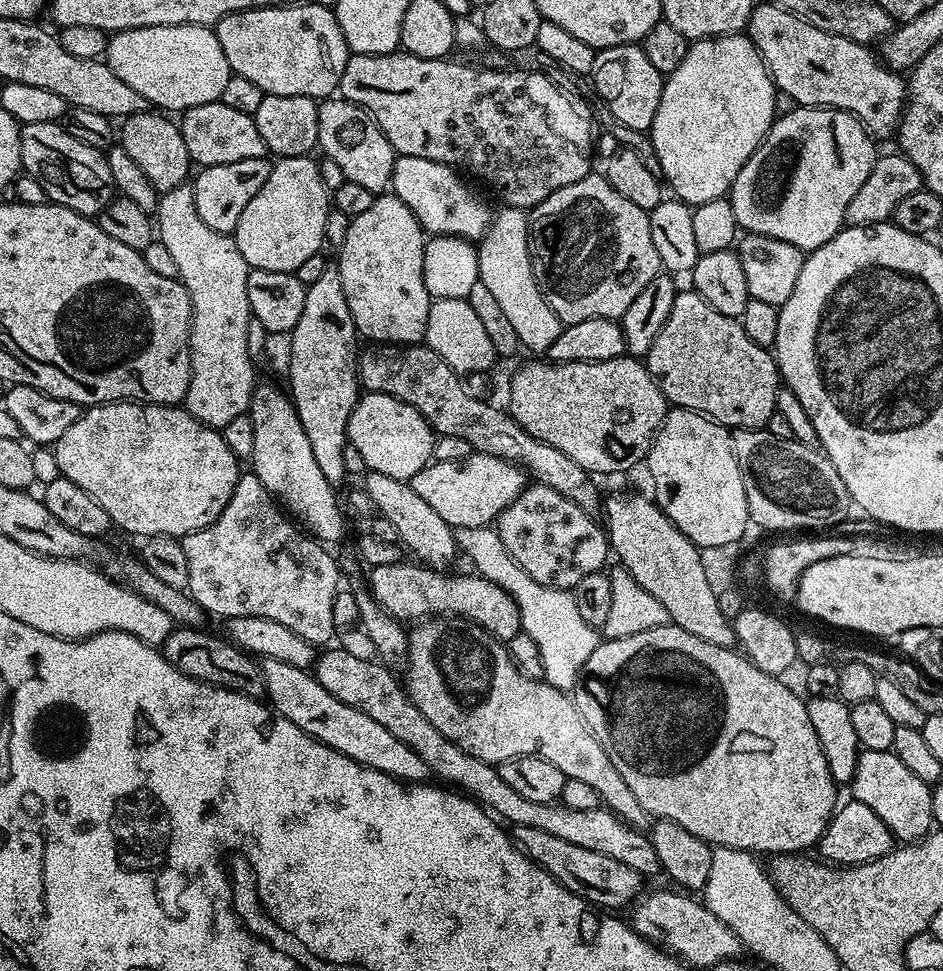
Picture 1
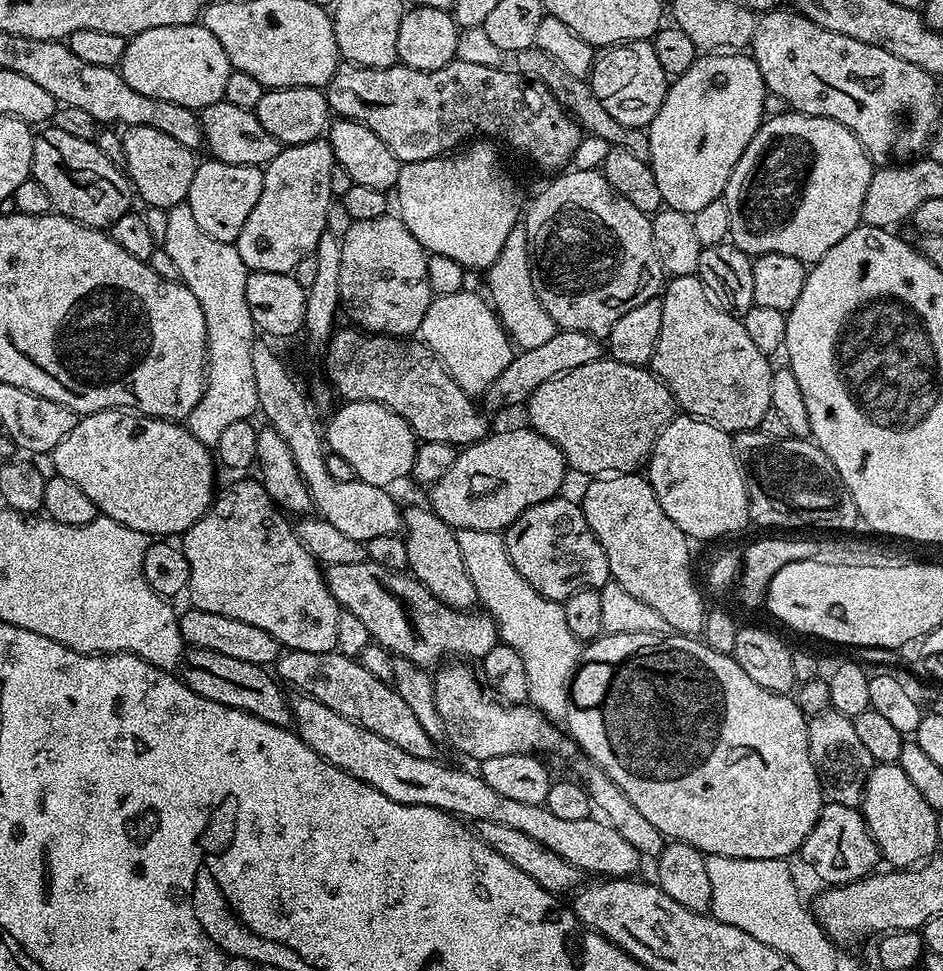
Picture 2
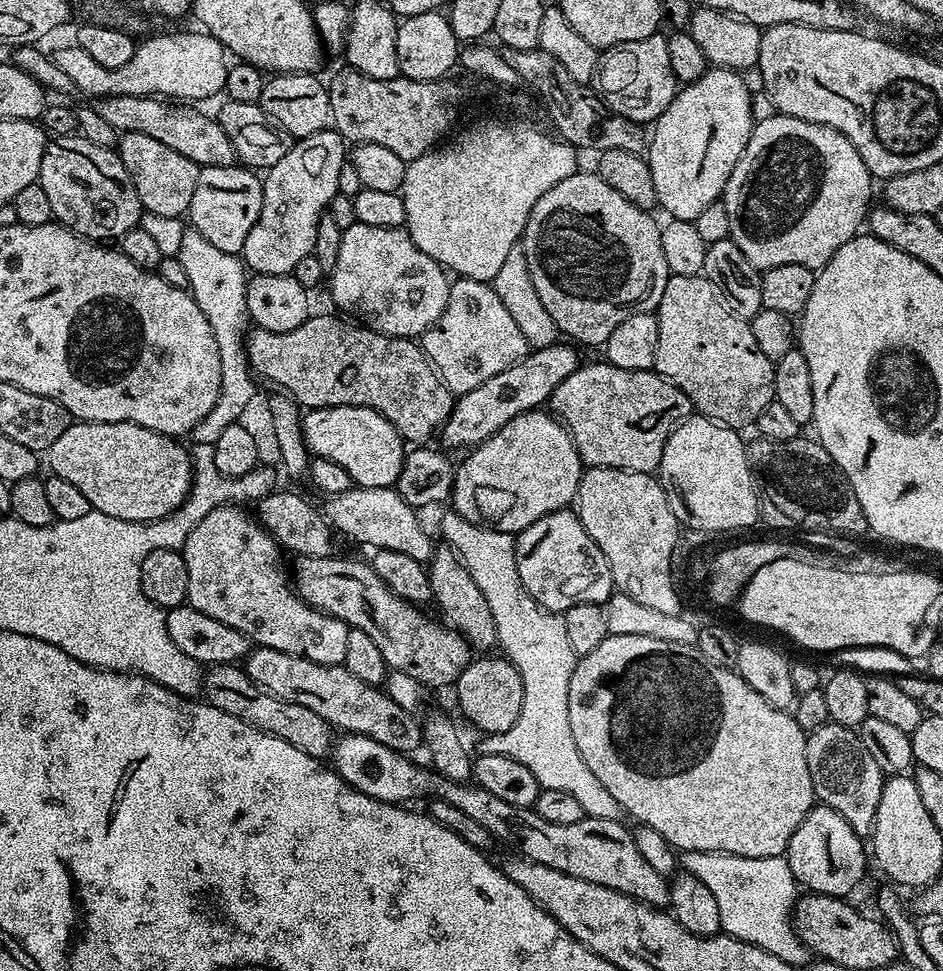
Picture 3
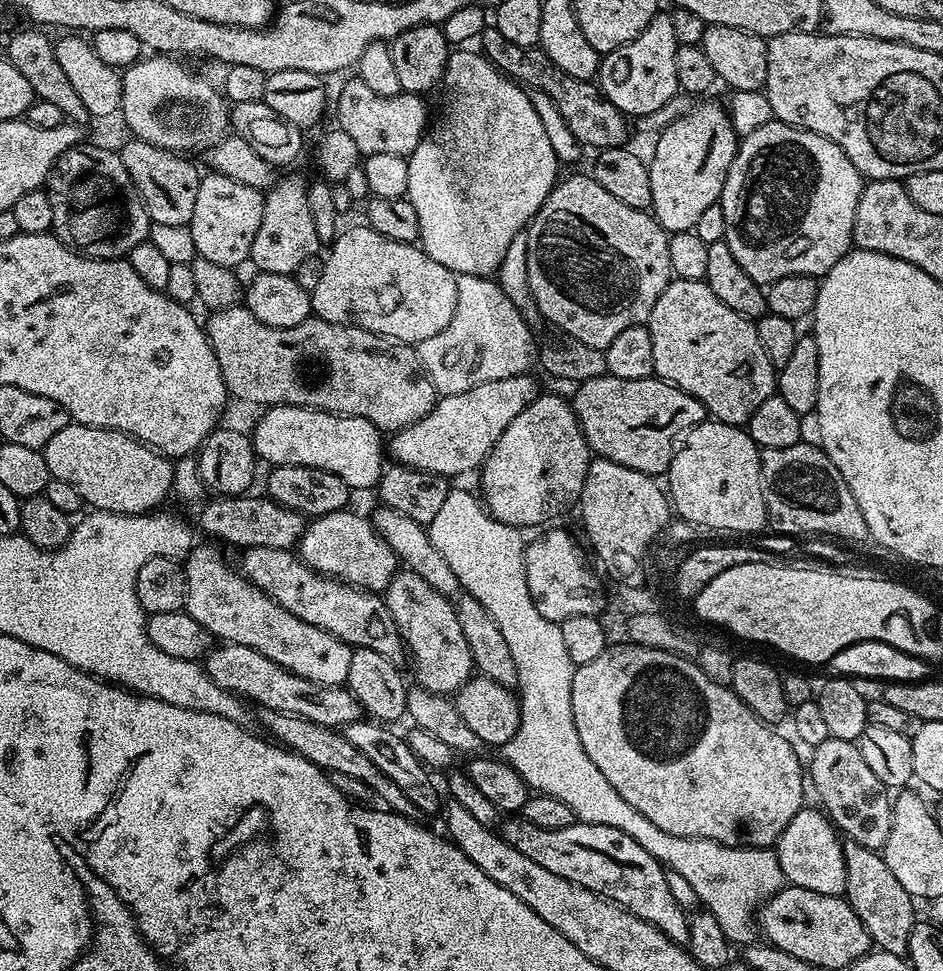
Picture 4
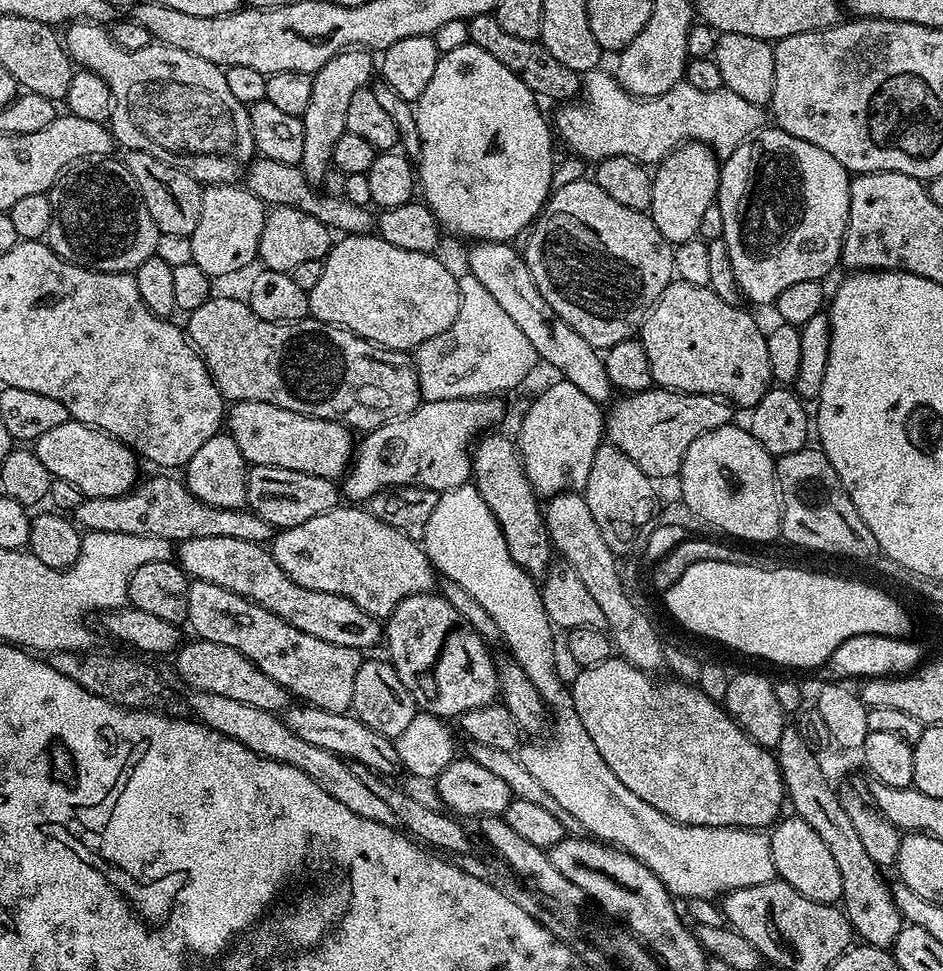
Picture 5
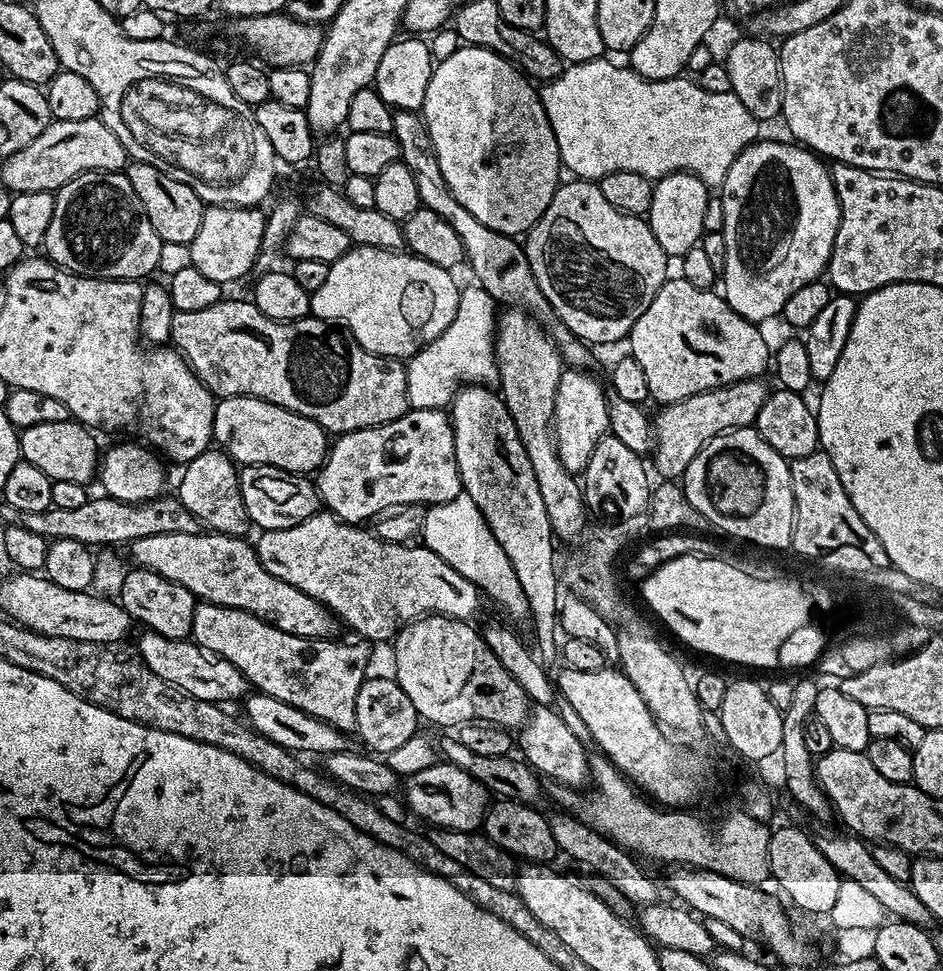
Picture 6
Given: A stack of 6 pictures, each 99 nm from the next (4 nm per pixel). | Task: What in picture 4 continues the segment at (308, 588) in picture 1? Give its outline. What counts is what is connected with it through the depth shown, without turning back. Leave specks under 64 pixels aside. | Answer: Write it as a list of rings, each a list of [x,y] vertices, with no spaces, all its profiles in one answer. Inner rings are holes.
[[[197,543],[182,564],[186,578],[184,608],[194,622],[202,622],[217,641],[250,646],[250,650],[266,654],[270,662],[278,662],[278,666],[310,682],[347,685],[353,645],[318,626],[310,626],[310,622],[302,622],[302,618],[294,618],[290,610],[282,610],[278,602],[258,590],[233,565],[231,568],[215,543],[204,543],[208,544]]]

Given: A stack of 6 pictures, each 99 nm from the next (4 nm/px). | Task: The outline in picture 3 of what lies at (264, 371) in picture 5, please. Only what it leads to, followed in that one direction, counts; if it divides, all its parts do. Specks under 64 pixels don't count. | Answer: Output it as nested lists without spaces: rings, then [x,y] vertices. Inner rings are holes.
[[[309,315],[298,330],[271,332],[253,327],[246,336],[248,357],[253,366],[268,364],[268,368],[285,384],[287,391],[301,405],[309,404],[312,410],[337,408],[351,404],[365,404],[385,412],[396,423],[409,445],[431,444],[437,441],[438,432],[454,418],[454,394],[446,386],[436,365],[424,353],[415,339],[406,336],[387,336],[361,326],[348,318]]]

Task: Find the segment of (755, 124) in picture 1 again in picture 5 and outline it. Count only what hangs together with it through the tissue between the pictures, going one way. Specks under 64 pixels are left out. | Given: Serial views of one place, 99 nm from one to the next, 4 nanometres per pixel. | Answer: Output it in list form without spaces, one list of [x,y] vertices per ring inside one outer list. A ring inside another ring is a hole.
[[[689,142],[672,149],[655,169],[652,178],[652,207],[654,226],[675,246],[697,239],[706,206],[717,203],[720,190],[721,161],[706,144]]]

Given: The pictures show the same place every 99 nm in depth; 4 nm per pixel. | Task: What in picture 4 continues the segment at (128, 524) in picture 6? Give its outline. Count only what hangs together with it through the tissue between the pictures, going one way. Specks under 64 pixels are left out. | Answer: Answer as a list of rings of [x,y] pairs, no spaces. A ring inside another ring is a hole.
[[[247,494],[242,496],[213,495],[208,499],[199,505],[201,508],[196,512],[194,524],[199,531],[201,528],[208,535],[205,537],[211,538],[213,541],[225,540],[226,543],[233,544],[237,550],[257,548],[258,546],[292,550],[299,545],[304,536],[305,517],[290,510],[283,503],[279,504],[269,500],[267,495],[260,497],[252,497]]]

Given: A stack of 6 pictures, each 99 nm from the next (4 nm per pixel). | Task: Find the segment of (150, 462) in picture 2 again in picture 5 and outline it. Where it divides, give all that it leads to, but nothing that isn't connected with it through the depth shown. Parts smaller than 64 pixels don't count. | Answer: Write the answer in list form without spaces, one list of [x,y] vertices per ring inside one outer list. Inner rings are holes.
[[[71,418],[62,426],[49,430],[47,434],[42,434],[42,438],[35,440],[34,451],[53,478],[70,482],[70,486],[78,486],[85,498],[125,496],[138,483],[138,457],[128,445],[121,440],[115,440],[102,430],[79,424]]]

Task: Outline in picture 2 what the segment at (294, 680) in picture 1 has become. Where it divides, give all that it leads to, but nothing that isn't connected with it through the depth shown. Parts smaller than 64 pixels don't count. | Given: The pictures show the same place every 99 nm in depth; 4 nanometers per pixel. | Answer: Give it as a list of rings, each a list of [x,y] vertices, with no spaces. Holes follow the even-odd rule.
[[[296,694],[291,697],[294,731],[301,736],[326,762],[340,768],[346,774],[361,780],[363,784],[374,786],[386,798],[399,804],[421,804],[437,808],[443,812],[451,812],[457,818],[468,822],[498,822],[520,830],[534,838],[534,842],[542,842],[544,848],[560,854],[581,873],[597,872],[600,878],[628,878],[642,863],[642,857],[626,838],[618,835],[603,819],[589,818],[582,822],[569,822],[550,814],[543,804],[527,804],[513,802],[502,794],[494,794],[494,786],[486,786],[486,782],[475,771],[463,772],[460,768],[447,768],[439,759],[427,760],[414,758],[414,754],[406,754],[406,750],[398,750],[394,742],[386,742],[386,738],[378,738],[370,730],[350,722],[350,718],[342,718],[330,706],[322,706],[313,696]]]

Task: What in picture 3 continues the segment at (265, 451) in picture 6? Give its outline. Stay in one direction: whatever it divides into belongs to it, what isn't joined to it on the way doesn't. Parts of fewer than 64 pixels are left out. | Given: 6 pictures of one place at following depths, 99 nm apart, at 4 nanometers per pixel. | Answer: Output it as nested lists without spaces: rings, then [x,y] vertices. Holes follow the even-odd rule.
[[[365,404],[321,408],[312,420],[310,444],[317,457],[338,462],[359,487],[396,488],[406,466],[409,445],[385,412]]]

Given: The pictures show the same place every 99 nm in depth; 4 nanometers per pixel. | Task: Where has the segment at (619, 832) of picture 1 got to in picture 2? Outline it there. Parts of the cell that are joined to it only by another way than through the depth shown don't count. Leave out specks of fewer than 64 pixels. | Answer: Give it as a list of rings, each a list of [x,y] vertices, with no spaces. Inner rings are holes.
[[[284,650],[281,651],[280,658],[274,665],[274,672],[289,689],[291,689],[290,687],[296,688],[292,690],[305,696],[313,696],[315,700],[322,702],[322,706],[330,706],[330,710],[342,714],[342,718],[350,718],[350,722],[378,734],[378,738],[386,738],[386,742],[394,742],[394,746],[398,746],[398,750],[406,750],[406,754],[414,754],[414,758],[437,759],[437,741],[432,740],[430,734],[426,734],[426,730],[422,730],[422,726],[418,726],[418,717],[411,712],[410,706],[406,706],[402,694],[398,694],[389,681],[374,678],[374,674],[370,674],[370,670],[366,670],[366,666],[362,666],[359,659],[343,656],[335,650],[330,652]]]

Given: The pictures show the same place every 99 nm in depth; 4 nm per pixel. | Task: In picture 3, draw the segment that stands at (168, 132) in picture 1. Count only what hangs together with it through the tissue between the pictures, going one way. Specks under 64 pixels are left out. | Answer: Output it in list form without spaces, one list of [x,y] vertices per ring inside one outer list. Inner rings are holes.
[[[123,133],[118,140],[118,151],[122,166],[132,175],[134,190],[138,190],[140,207],[147,215],[149,212],[172,220],[187,213],[190,198],[194,198],[194,186],[198,186],[199,164],[190,162],[190,158],[178,154],[178,150],[170,150],[170,146],[158,142],[158,138],[150,138],[150,134]]]

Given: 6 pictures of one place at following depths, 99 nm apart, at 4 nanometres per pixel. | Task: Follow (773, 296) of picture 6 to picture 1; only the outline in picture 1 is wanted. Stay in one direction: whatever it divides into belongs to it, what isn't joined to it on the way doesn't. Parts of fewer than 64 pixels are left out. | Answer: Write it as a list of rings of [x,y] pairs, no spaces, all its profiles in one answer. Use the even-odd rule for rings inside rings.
[[[796,106],[791,110],[793,112],[788,112],[785,116],[784,113],[777,115],[776,119],[772,121],[772,128],[764,135],[764,140],[758,146],[758,150],[754,150],[754,154],[744,163],[742,170],[738,170],[738,178],[734,178],[730,189],[730,199],[737,225],[745,233],[753,232],[770,238],[780,238],[782,242],[790,242],[790,246],[798,246],[801,252],[807,254],[813,252],[818,246],[830,242],[830,238],[834,238],[834,234],[838,234],[841,228],[845,227],[844,215],[846,210],[850,206],[850,202],[854,202],[854,194],[858,194],[858,190],[862,190],[862,182],[866,182],[866,178],[870,178],[870,170],[878,158],[878,151],[876,152],[877,141],[872,133],[864,127],[864,123],[846,110],[805,108],[803,106]]]

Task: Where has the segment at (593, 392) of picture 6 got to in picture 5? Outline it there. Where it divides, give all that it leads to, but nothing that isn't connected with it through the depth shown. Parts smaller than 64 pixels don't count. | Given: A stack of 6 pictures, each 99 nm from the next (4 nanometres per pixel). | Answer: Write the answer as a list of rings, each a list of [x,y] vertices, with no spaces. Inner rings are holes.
[[[563,378],[555,381],[528,409],[520,420],[520,433],[514,436],[516,451],[520,453],[520,461],[524,463],[524,473],[535,490],[537,497],[547,498],[560,492],[583,493],[586,482],[590,478],[590,465],[594,462],[594,454],[600,448],[602,437],[606,432],[606,424],[602,419],[601,405],[596,404],[578,386],[574,386]]]

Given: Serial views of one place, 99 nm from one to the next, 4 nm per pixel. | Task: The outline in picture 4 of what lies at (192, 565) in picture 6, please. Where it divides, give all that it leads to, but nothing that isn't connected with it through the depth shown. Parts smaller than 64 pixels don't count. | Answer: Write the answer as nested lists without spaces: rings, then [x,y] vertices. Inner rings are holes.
[[[245,548],[241,556],[244,557],[238,563],[240,575],[278,602],[282,610],[290,610],[294,618],[302,618],[302,622],[310,622],[310,626],[318,626],[356,648],[378,650],[378,654],[390,661],[399,661],[399,656],[405,655],[404,641],[398,634],[390,610],[384,605],[383,595],[365,592],[363,588],[315,572],[287,548]]]

